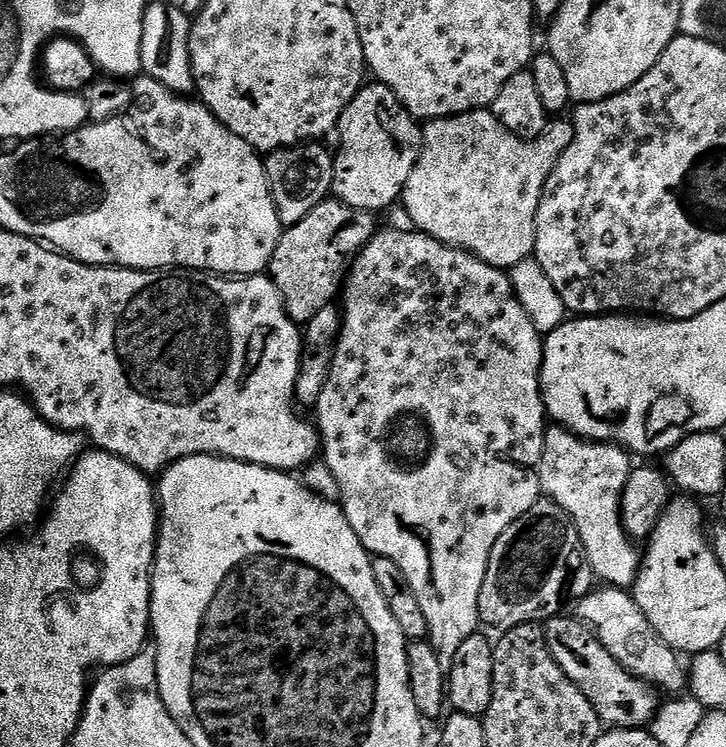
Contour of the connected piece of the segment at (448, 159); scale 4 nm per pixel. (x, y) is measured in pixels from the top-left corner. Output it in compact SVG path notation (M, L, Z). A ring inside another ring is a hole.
M491 110L467 112L466 114L458 114L450 118L429 120L423 125L422 131L424 133L424 149L421 150L418 162L406 182L402 197L402 205L404 204L409 218L412 219L411 227L415 231L433 236L438 242L448 244L452 248L460 248L464 252L473 252L478 258L482 258L482 262L486 262L495 268L511 270L518 266L518 262L529 259L536 250L536 215L538 214L540 199L542 198L542 190L546 186L546 182L550 178L558 158L562 158L566 146L570 146L570 142L574 142L574 130L572 129L571 119L553 119L546 131L541 136L536 136L533 140L523 140L520 136L515 136L510 130L506 130L506 126L502 126L502 122Z

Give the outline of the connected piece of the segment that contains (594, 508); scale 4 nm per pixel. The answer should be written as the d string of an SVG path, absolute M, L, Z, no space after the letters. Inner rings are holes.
M559 426L549 427L545 431L544 453L538 469L541 493L558 506L562 506L564 513L572 520L573 526L578 530L578 538L582 538L582 546L586 550L593 577L605 585L625 590L631 589L636 583L642 559L641 549L628 537L620 522L622 490L630 478L633 467L633 457L618 444L583 440L581 436L575 436Z

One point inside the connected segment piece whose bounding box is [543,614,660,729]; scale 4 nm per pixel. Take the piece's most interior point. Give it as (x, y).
(621, 700)

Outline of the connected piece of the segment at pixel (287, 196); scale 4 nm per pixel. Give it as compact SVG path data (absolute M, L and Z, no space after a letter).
M309 142L267 153L264 169L281 225L291 226L302 222L302 218L306 218L314 206L329 199L336 162L333 153L327 152L324 146L320 142Z

